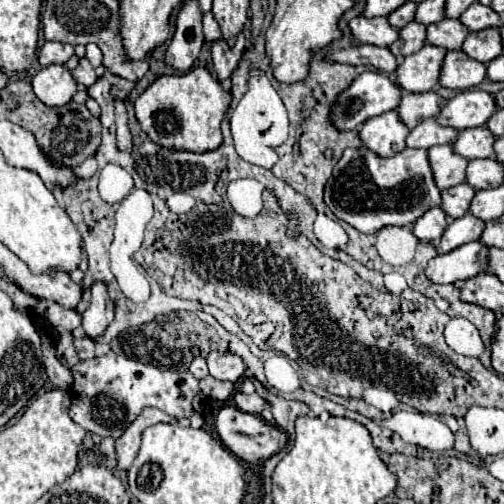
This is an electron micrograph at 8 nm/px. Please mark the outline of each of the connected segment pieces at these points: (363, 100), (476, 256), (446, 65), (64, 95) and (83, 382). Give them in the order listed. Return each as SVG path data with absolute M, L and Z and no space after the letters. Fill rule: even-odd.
M364 71L360 73L348 89L344 89L336 101L332 103L332 109L330 109L330 123L336 127L336 131L354 131L358 129L366 119L370 117L376 117L376 115L382 115L386 111L392 111L398 107L398 101L400 101L400 89L398 85L380 75L378 71Z
M480 241L466 243L450 253L436 255L434 259L430 259L426 267L426 277L438 285L476 277L478 273L486 271L486 253L488 247L484 247Z
M448 51L442 63L440 85L448 89L472 89L478 87L486 77L486 65L466 57L462 51Z
M50 65L40 69L32 77L32 87L36 97L48 107L66 105L76 93L76 81L64 65Z
M116 353L102 355L102 361L80 361L72 367L72 375L70 417L88 433L112 439L118 439L146 407L162 411L162 389L200 389L198 381L188 371L160 371L154 365L144 365Z

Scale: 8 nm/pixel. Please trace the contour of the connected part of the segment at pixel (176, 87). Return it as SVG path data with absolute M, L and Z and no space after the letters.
M192 67L180 77L160 75L136 101L140 129L158 145L176 151L212 151L222 143L220 123L232 101L232 93L206 69Z

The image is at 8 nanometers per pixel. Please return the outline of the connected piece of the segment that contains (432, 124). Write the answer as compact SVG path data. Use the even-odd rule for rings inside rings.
M434 117L420 121L406 137L406 147L420 147L420 149L428 149L434 145L446 145L446 143L454 143L458 131L450 129L450 127L442 127L436 123Z

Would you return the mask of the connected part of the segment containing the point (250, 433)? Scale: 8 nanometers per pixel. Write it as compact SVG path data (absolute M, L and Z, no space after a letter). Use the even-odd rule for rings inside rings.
M232 405L224 407L218 417L216 417L216 433L220 437L220 441L242 461L246 463L256 463L256 461L266 461L272 455L276 455L278 451L282 451L288 443L288 437L282 429L266 425L264 419L260 419L258 415L250 415L244 413Z

